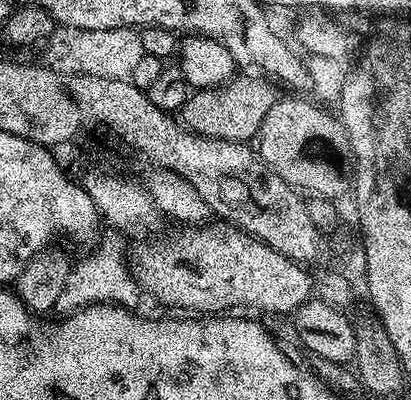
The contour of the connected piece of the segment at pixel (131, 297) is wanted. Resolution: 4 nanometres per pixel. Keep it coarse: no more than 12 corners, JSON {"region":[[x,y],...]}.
{"region":[[105,227],[69,269],[54,308],[137,309],[125,231]]}

